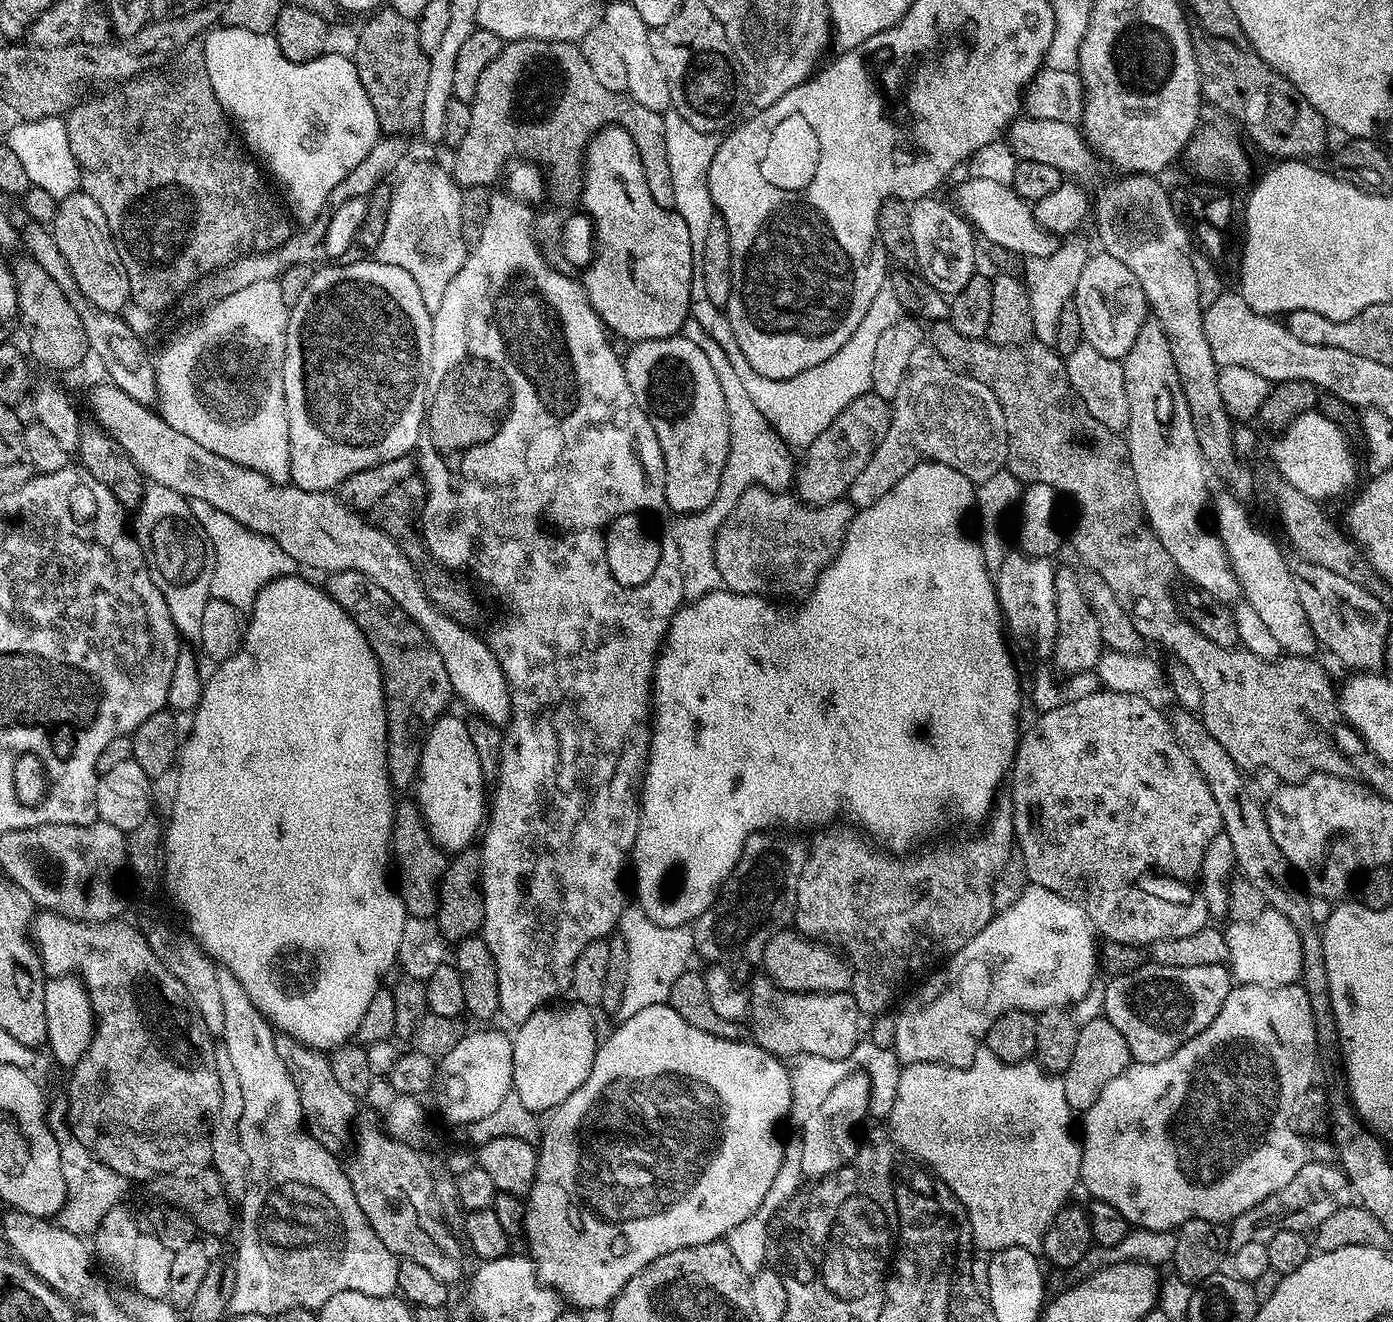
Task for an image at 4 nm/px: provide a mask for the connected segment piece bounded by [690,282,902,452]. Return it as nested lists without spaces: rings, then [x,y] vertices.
[[[885,282],[882,290],[878,290],[878,295],[874,297],[874,302],[870,302],[866,318],[858,322],[858,330],[850,334],[848,341],[834,355],[809,370],[800,371],[793,378],[786,379],[766,378],[765,375],[753,370],[746,359],[746,354],[743,354],[742,348],[738,346],[738,338],[734,338],[734,330],[730,326],[725,309],[714,306],[710,298],[702,294],[693,295],[690,316],[697,319],[706,333],[722,346],[745,391],[748,391],[749,399],[752,399],[753,405],[770,422],[788,448],[802,452],[808,448],[810,442],[818,438],[818,434],[822,434],[822,431],[830,426],[834,418],[850,402],[871,391],[874,353],[875,346],[878,346],[878,338],[882,338],[882,330],[887,330],[894,326],[894,322],[901,320],[902,309],[894,294],[894,286],[890,282]]]

